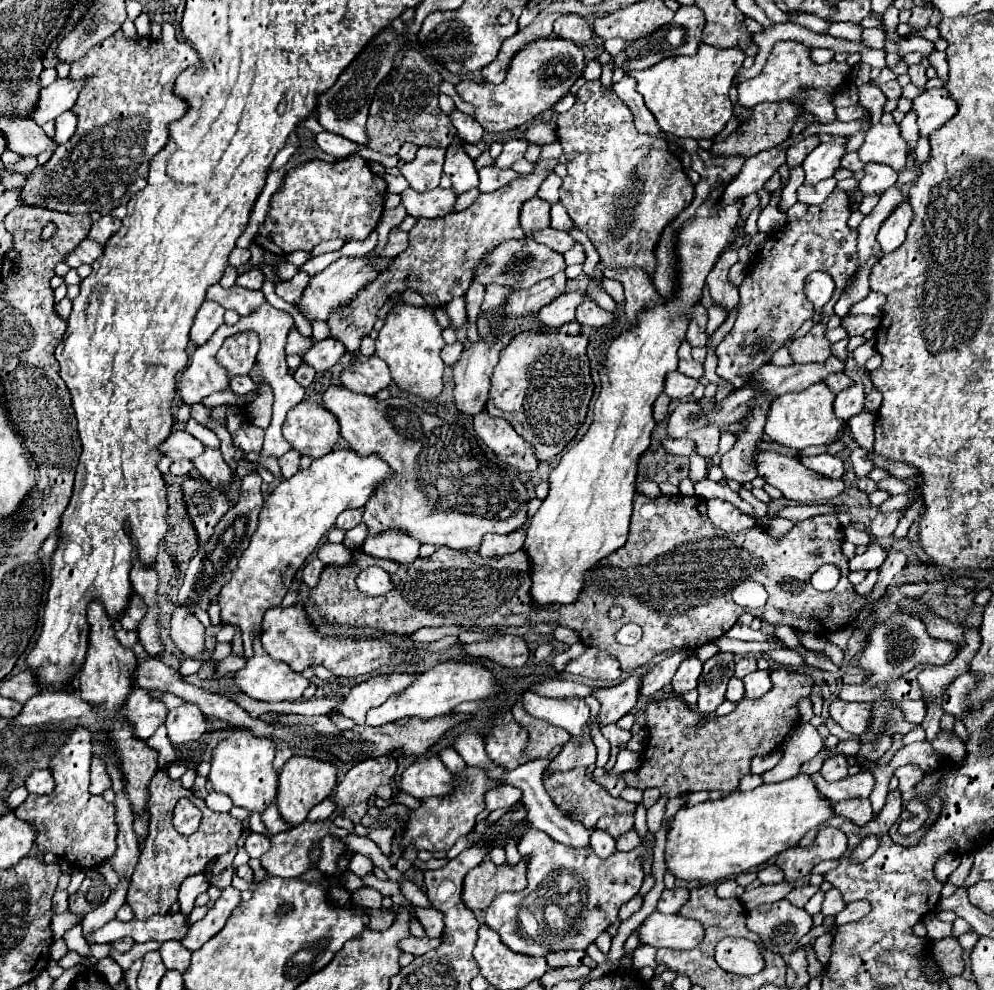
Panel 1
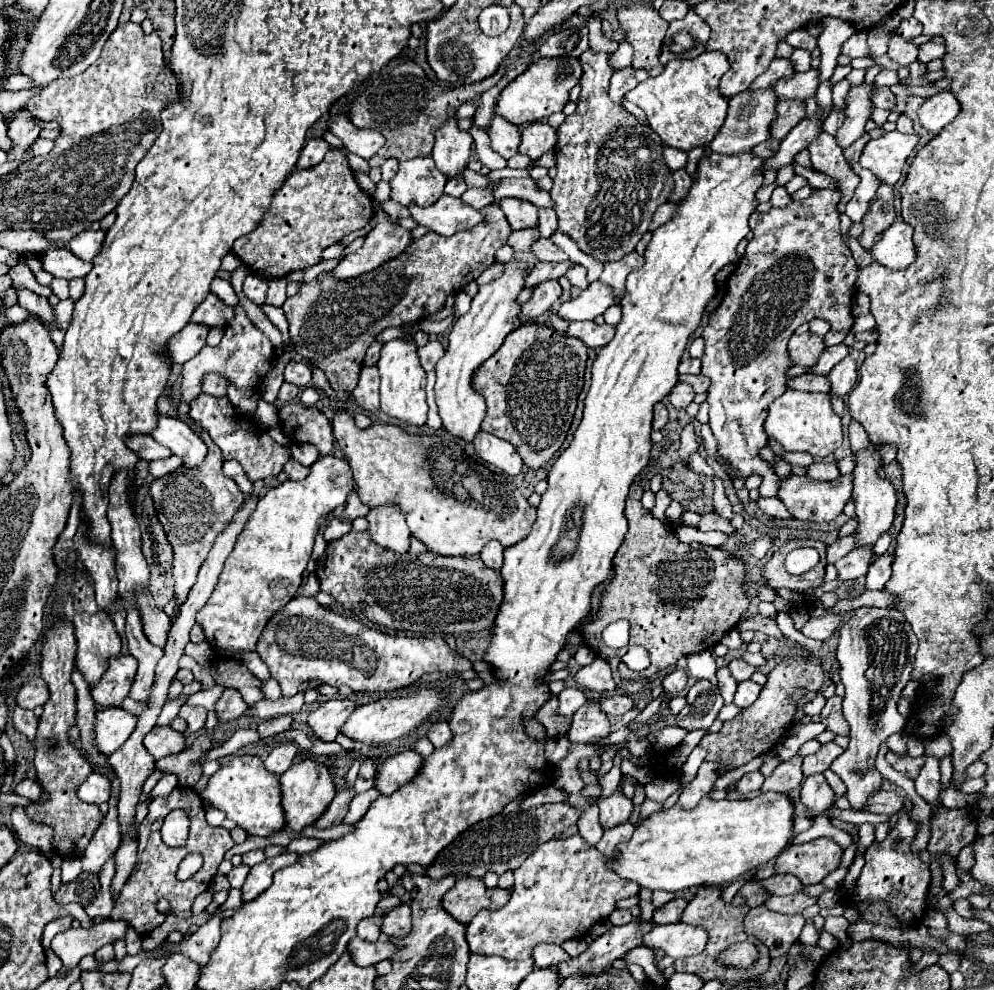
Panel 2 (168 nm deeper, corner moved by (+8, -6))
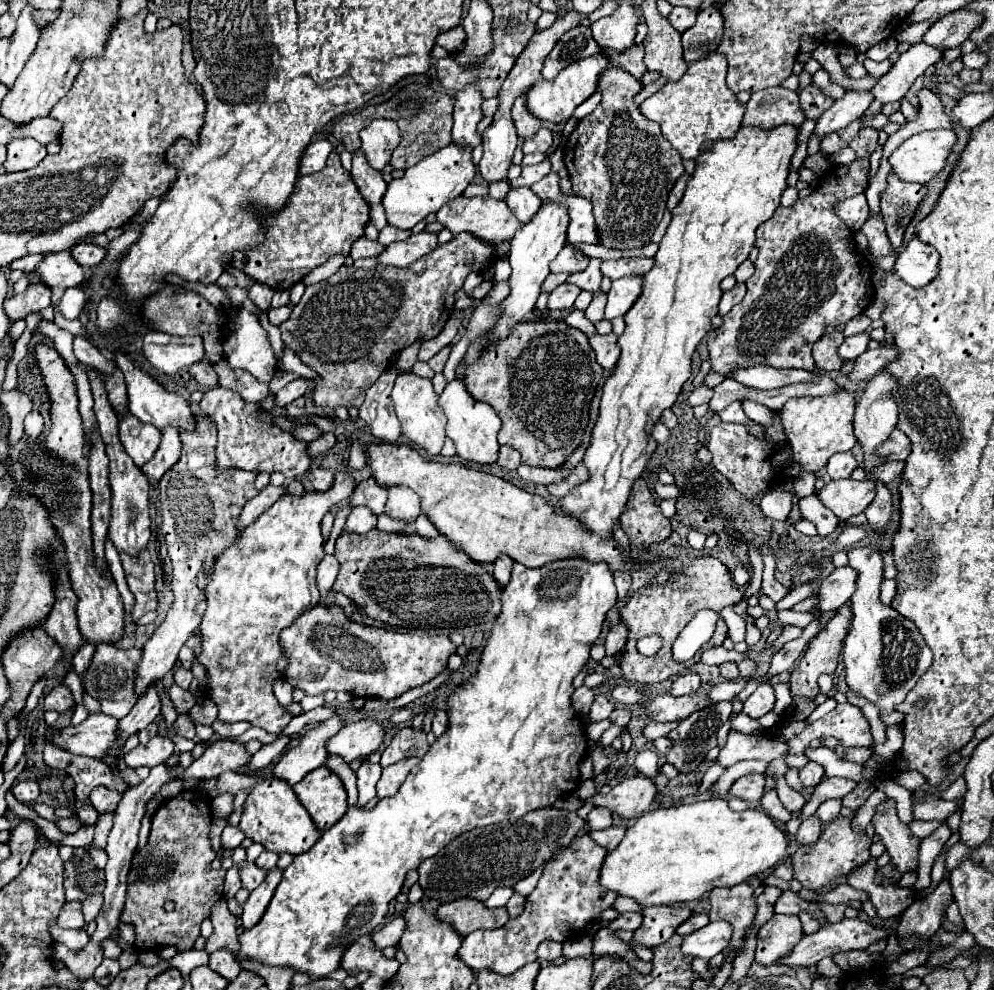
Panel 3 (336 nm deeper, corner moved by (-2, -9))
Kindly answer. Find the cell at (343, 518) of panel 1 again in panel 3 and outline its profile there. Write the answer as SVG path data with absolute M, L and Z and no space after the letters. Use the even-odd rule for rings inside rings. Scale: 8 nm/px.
M371 477L367 481L361 481L357 485L357 493L353 493L351 497L351 505L357 507L357 505L365 505L369 507L375 515L381 515L383 513L383 507L385 507L385 501L387 501L387 491L381 489L381 485L377 485L377 481Z

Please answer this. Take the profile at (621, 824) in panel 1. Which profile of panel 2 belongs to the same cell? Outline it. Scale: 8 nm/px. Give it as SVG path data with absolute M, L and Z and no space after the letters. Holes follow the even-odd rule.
M621 790L613 792L611 796L597 798L599 810L601 810L601 826L603 828L613 828L625 820L629 820L633 812L633 800L627 798Z

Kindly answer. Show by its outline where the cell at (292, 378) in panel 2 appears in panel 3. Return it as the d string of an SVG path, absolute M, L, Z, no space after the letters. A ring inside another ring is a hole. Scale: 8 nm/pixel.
M297 377L297 379L293 379L291 383L287 383L277 395L275 395L275 403L277 405L289 405L291 401L295 401L297 397L301 397L301 395L305 395L305 391L309 389L309 379L305 379L305 377Z

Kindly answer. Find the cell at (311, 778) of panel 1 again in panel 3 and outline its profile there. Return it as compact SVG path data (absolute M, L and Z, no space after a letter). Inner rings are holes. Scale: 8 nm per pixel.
M323 765L307 773L293 789L319 831L339 821L347 811L347 791L341 779Z

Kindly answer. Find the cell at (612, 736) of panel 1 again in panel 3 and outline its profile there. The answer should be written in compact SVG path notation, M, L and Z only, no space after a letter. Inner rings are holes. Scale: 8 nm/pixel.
M597 695L593 705L591 705L591 713L589 713L589 719L595 723L595 721L603 721L611 715L611 711L615 709L615 703L609 701L605 695Z

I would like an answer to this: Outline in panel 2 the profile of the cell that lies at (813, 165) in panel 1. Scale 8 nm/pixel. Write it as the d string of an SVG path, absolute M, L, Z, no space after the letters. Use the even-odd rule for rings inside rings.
M867 82L851 86L851 90L847 92L845 122L837 132L837 144L841 148L847 148L865 132L865 124L873 112L871 94L875 94L875 84L867 84Z

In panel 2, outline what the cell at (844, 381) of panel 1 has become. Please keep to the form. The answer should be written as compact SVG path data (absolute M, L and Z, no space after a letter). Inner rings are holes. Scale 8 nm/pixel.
M801 374L795 378L787 380L787 388L791 390L803 390L803 392L829 392L831 390L831 382L827 376L819 376L819 374Z

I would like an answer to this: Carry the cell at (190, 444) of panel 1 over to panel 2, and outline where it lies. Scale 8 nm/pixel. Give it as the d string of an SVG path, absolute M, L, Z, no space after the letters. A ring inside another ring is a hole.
M141 434L141 436L127 436L125 444L129 450L133 450L141 460L157 460L157 458L167 458L171 456L171 450L167 450L165 446L161 446L159 442L155 442L149 434Z

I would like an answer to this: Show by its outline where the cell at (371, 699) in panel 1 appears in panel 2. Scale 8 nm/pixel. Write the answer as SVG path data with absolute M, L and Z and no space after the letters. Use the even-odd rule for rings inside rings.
M333 698L323 704L319 704L317 710L313 710L307 718L307 726L313 730L313 734L323 742L333 742L339 734L339 728L345 724L345 720L351 716L351 712L357 708L353 700L347 698Z

